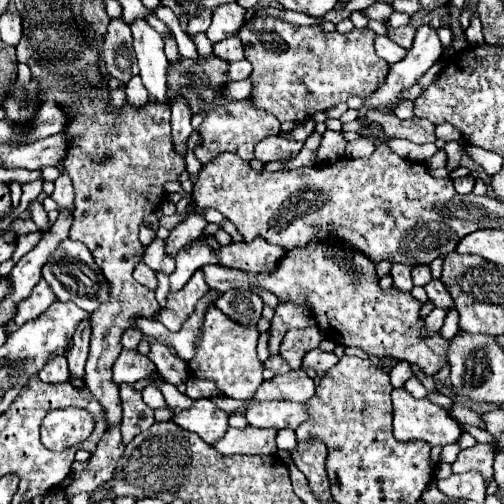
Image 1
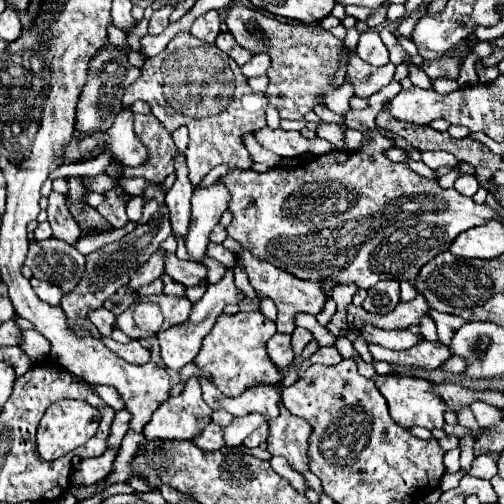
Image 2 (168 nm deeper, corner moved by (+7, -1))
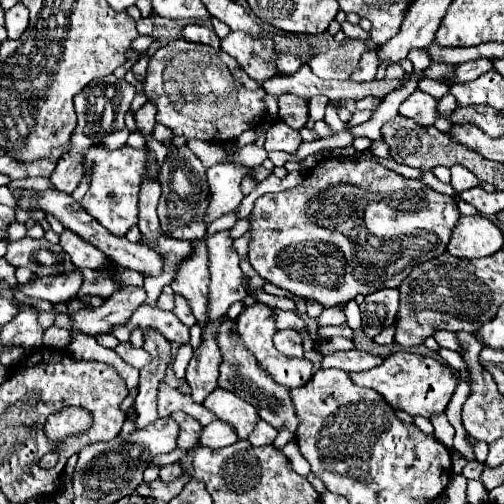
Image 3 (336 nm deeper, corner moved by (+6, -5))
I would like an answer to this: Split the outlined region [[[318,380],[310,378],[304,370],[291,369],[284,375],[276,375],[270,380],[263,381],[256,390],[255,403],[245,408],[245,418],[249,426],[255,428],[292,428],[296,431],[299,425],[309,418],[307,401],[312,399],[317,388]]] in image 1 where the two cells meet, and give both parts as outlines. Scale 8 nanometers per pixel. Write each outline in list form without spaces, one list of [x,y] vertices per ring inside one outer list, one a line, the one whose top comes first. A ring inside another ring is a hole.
[[[291,369],[284,375],[276,375],[263,381],[256,390],[254,400],[291,400],[307,403],[314,396],[317,383],[318,380],[312,380],[304,370]]]
[[[263,400],[245,408],[245,418],[249,426],[255,428],[292,428],[296,431],[299,425],[309,418],[307,403],[291,400]]]

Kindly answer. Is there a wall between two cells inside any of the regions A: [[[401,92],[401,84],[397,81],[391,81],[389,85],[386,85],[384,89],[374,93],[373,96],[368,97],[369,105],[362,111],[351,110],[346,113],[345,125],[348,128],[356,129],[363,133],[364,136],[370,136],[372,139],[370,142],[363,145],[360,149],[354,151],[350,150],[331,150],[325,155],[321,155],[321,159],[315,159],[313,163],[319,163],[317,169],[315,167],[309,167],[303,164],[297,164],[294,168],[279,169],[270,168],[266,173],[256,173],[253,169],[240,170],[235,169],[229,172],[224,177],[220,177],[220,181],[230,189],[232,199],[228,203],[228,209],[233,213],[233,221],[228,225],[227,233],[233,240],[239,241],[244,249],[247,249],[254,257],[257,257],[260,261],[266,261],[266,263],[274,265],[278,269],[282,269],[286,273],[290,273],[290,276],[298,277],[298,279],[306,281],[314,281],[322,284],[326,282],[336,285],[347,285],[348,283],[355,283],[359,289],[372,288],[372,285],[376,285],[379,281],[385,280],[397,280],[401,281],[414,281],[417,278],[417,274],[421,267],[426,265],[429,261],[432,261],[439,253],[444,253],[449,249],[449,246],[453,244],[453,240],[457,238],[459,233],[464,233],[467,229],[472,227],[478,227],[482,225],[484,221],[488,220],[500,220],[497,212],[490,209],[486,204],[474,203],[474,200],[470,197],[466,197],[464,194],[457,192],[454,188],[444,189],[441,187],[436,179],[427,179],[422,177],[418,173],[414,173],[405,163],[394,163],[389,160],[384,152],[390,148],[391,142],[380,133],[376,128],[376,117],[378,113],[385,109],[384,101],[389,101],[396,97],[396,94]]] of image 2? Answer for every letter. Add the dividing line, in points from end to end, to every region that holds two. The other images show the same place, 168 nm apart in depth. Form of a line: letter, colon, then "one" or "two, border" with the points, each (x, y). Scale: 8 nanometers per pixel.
A: one

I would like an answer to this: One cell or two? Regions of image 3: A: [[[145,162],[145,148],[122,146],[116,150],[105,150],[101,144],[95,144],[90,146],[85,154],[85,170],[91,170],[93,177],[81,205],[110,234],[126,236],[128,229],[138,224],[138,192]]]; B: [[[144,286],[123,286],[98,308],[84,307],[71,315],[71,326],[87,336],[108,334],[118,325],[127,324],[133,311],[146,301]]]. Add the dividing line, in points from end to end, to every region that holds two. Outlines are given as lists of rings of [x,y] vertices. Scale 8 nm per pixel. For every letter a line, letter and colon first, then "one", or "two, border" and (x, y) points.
A: one
B: one

